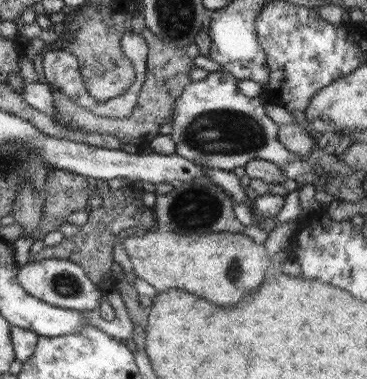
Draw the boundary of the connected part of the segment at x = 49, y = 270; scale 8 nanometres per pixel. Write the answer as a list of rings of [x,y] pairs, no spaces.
[[[47,258],[44,261],[28,262],[17,272],[17,283],[33,297],[49,305],[77,312],[92,313],[98,310],[104,297],[103,293],[87,278],[86,272],[77,263]]]

